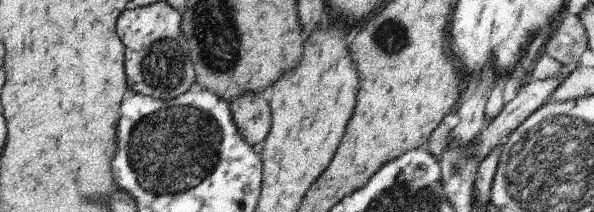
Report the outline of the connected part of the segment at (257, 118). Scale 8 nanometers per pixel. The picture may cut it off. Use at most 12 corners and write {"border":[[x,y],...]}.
{"border":[[267,94],[231,101],[236,127],[253,146],[272,127]]}

